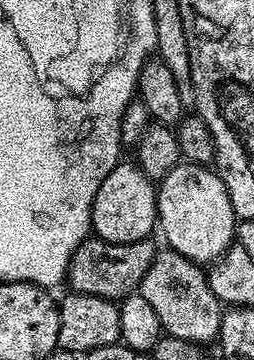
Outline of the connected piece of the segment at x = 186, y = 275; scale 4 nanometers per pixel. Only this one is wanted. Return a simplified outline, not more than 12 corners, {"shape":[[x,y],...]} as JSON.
{"shape":[[159,249],[140,293],[165,333],[217,339],[224,306],[207,271]]}

